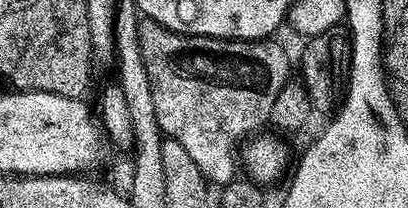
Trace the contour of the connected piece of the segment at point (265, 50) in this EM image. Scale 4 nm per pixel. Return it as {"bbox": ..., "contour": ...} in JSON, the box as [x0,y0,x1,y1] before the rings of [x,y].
{"bbox":[139,17,293,185],"contour":[[[143,17],[139,21],[139,40],[141,41],[141,57],[145,57],[145,73],[149,73],[149,86],[153,89],[153,109],[157,109],[157,125],[166,138],[180,143],[193,157],[197,169],[206,177],[208,184],[222,185],[236,178],[235,163],[237,167],[237,152],[241,144],[248,137],[262,132],[268,126],[273,109],[273,101],[277,101],[277,93],[289,81],[287,75],[293,71],[293,63],[287,60],[287,51],[281,44],[271,39],[254,39],[253,41],[241,41],[240,39],[214,39],[213,37],[201,37],[200,35],[182,35],[176,31],[170,31],[161,26],[157,21]]]}

